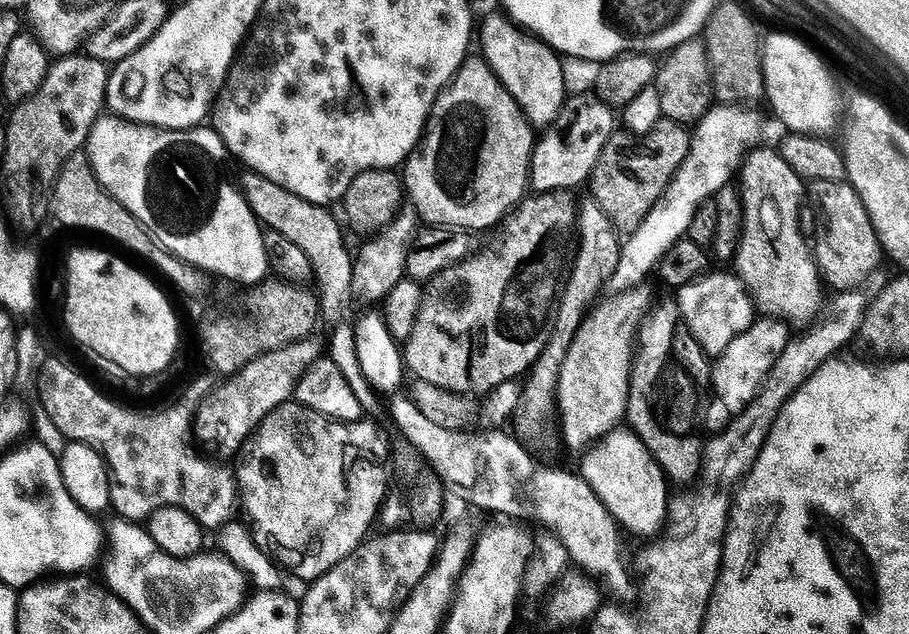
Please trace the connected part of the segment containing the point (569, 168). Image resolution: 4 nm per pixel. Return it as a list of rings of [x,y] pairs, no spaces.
[[[588,104],[576,116],[576,121],[569,126],[568,132],[563,137],[568,144],[568,148],[564,148],[564,152],[560,152],[560,160],[556,160],[556,156],[552,156],[552,160],[548,160],[548,152],[552,152],[552,140],[548,138],[548,144],[544,144],[544,148],[540,149],[540,168],[544,168],[544,172],[540,172],[540,176],[536,176],[536,180],[531,184],[537,193],[555,192],[560,189],[576,190],[579,184],[587,185],[592,179],[592,171],[596,168],[596,162],[600,157],[608,139],[615,135],[618,130],[618,116],[604,108],[600,104]]]

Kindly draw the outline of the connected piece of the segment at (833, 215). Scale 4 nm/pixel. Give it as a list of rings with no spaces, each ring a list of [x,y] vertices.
[[[844,180],[834,182],[811,181],[810,184],[810,204],[816,207],[818,215],[822,216],[826,222],[824,230],[829,248],[841,256],[835,264],[823,263],[820,267],[821,277],[829,289],[834,289],[837,293],[854,292],[863,289],[863,284],[875,274],[880,268],[880,263],[885,263],[886,253],[884,247],[880,245],[878,234],[874,230],[874,222],[870,222],[870,214],[866,206],[862,206],[862,198],[852,189],[851,184]]]

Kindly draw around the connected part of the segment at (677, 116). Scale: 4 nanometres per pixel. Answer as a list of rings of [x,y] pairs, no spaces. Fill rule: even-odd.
[[[703,39],[687,40],[672,49],[663,57],[654,81],[654,91],[661,102],[663,119],[672,120],[681,126],[695,126],[700,123],[714,104],[712,86],[712,65],[714,61],[708,56],[708,47]]]

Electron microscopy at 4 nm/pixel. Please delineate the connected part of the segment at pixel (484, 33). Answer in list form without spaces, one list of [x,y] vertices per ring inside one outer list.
[[[507,15],[488,16],[484,21],[478,24],[478,44],[484,47],[482,51],[483,59],[492,65],[496,76],[502,82],[502,86],[518,102],[518,106],[524,111],[529,124],[539,126],[539,124],[550,123],[556,115],[564,108],[564,98],[569,95],[566,88],[566,82],[563,81],[563,66],[561,57],[556,49],[551,48],[539,38],[527,38],[523,40],[521,29]]]

